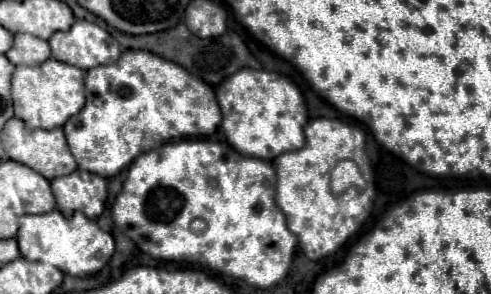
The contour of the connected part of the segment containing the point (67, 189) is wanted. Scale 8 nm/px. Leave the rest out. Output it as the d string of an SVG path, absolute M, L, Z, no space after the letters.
M78 169L70 175L52 179L50 185L52 185L52 193L56 197L56 207L60 213L66 213L66 217L70 217L70 213L82 211L82 213L86 213L86 217L96 219L104 211L104 201L108 197L108 185L106 185L106 179L100 175Z

